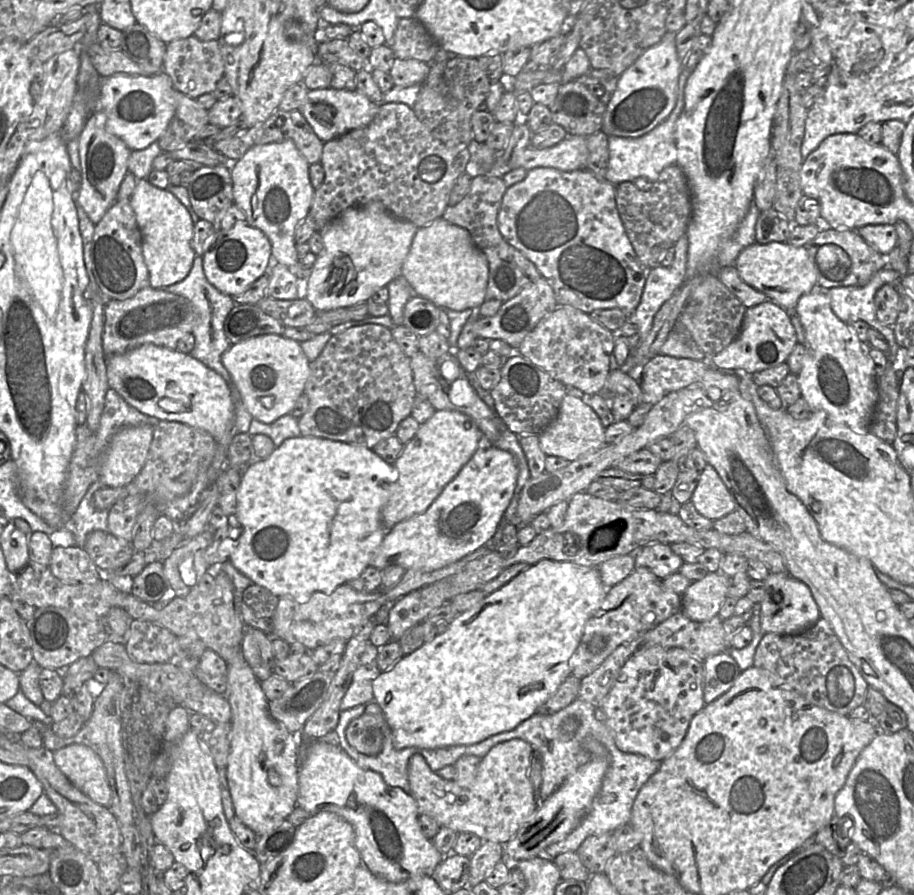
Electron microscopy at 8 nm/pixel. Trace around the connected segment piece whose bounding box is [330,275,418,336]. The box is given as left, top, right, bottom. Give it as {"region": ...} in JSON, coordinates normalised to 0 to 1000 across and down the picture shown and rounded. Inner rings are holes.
{"region":[[[439,307],[428,313],[423,322],[426,324],[426,350],[421,353],[403,353],[398,358],[381,359],[375,362],[370,362],[361,368],[364,374],[372,373],[381,366],[395,364],[399,362],[416,362],[427,369],[433,363],[441,363],[442,343],[451,332],[457,331],[447,315]]]}

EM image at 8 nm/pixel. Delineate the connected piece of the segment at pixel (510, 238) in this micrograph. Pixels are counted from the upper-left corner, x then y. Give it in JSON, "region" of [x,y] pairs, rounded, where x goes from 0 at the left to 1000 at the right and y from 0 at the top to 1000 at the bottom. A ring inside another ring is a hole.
{"region":[[[589,187],[577,191],[574,200],[555,210],[550,218],[544,241],[546,259],[557,274],[569,280],[585,296],[592,308],[605,323],[611,342],[625,342],[641,351],[646,351],[653,345],[676,344],[684,349],[687,353],[690,353],[700,337],[706,318],[708,302],[706,302],[699,294],[679,248],[674,231],[673,210],[674,209],[671,206],[664,202],[655,202],[651,196],[642,189],[614,191],[607,188]]]}

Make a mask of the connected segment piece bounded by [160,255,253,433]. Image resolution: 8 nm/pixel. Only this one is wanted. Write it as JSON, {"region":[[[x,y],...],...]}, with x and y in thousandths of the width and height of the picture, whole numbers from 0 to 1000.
{"region":[[[214,285],[214,287],[212,288],[209,303],[201,313],[188,317],[182,322],[175,323],[179,323],[184,326],[198,330],[212,340],[216,346],[216,358],[210,369],[210,372],[213,375],[213,388],[209,392],[208,397],[211,398],[213,401],[220,403],[229,411],[233,412],[246,423],[252,434],[253,441],[256,448],[257,480],[259,483],[271,484],[277,466],[269,457],[265,442],[259,431],[257,430],[253,418],[246,411],[242,401],[245,393],[248,392],[254,385],[246,373],[245,362],[249,351],[258,342],[258,336],[256,335],[256,333],[254,333],[254,331],[241,326],[226,313],[222,302],[221,286],[217,285]]]}

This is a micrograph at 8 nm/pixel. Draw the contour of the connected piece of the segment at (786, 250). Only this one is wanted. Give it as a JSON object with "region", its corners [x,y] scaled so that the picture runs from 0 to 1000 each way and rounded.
{"region":[[[826,270],[811,280],[803,298],[816,317],[836,327],[840,335],[861,347],[869,347],[876,331],[893,324],[894,308],[880,275],[869,276],[860,270],[840,273]]]}

